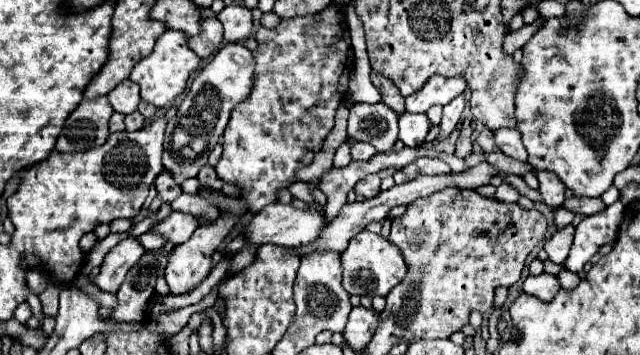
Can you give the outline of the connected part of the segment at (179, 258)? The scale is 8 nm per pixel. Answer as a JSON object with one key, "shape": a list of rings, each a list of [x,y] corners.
{"shape":[[[208,190],[208,198],[214,200],[220,216],[210,224],[200,224],[188,242],[178,244],[178,246],[172,248],[172,252],[168,256],[168,266],[164,270],[168,288],[170,288],[172,294],[186,294],[186,292],[194,290],[210,274],[210,270],[212,270],[212,254],[222,244],[222,240],[232,232],[232,228],[240,222],[240,218],[248,212],[244,208],[244,200],[240,200],[236,196],[228,196],[228,194],[220,192],[220,190]]]}

